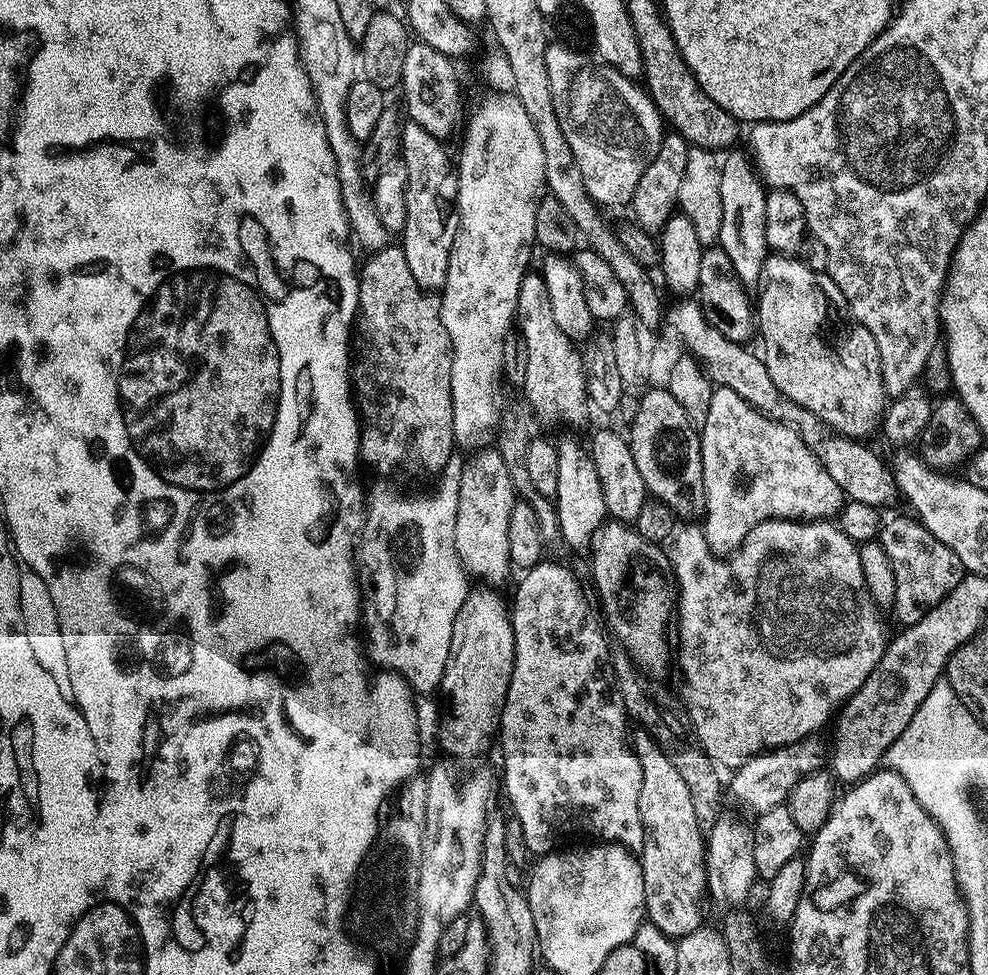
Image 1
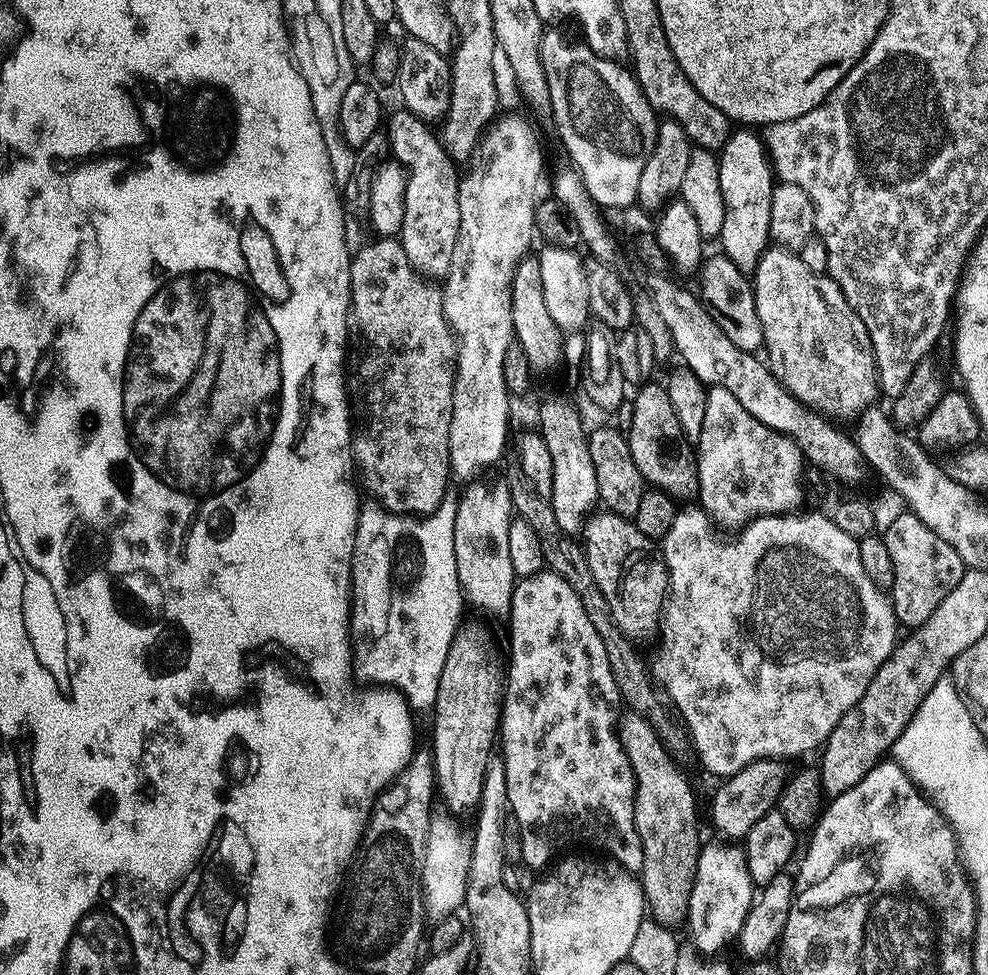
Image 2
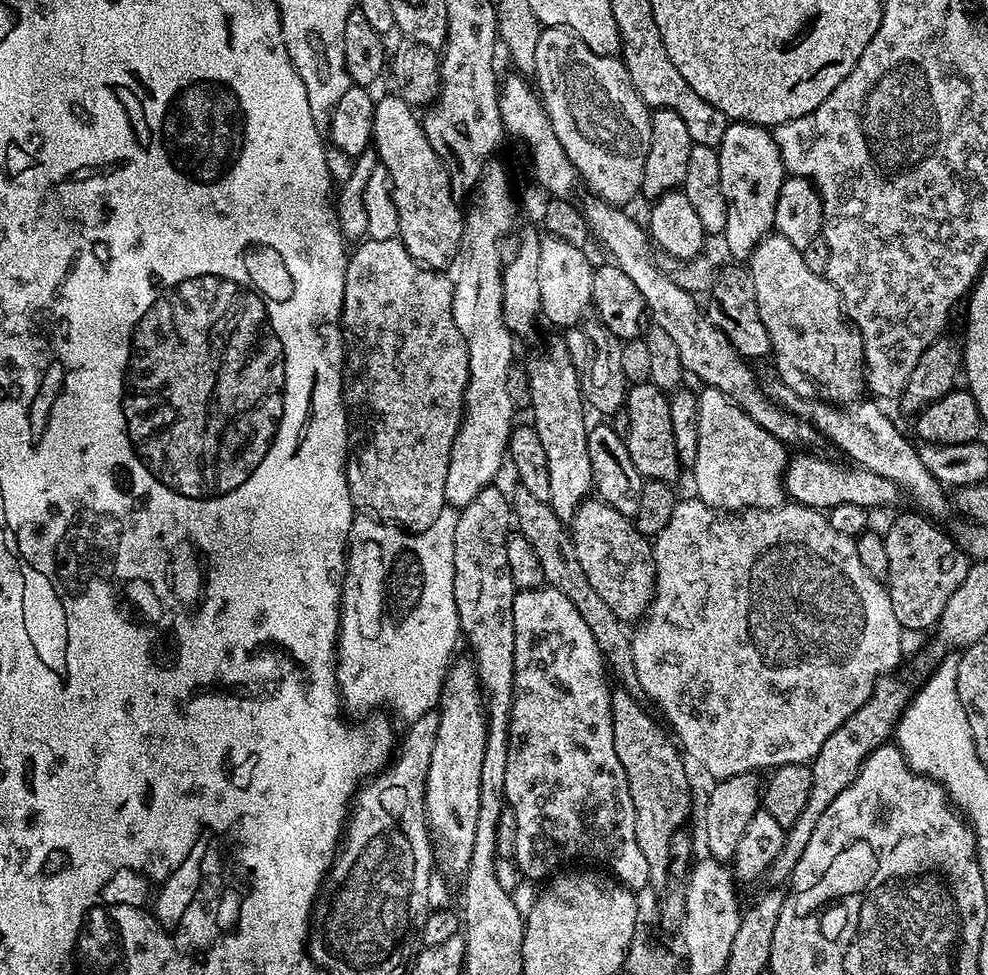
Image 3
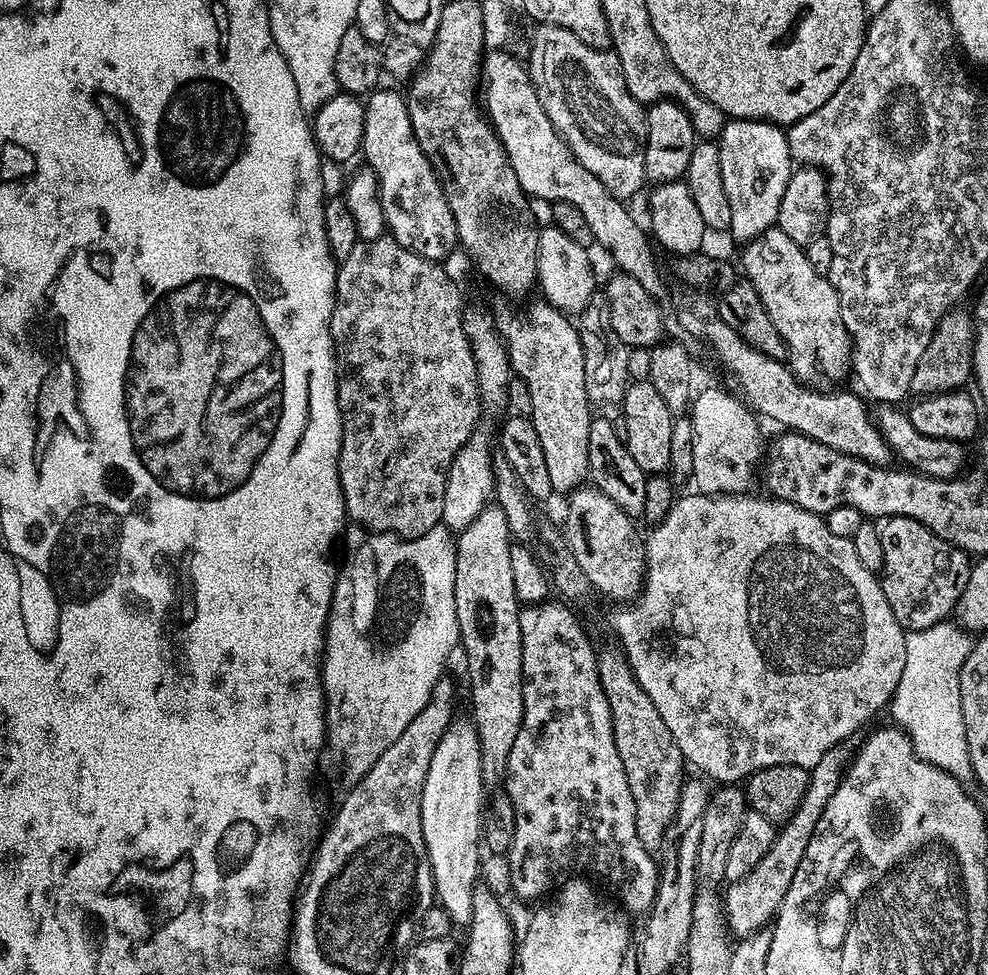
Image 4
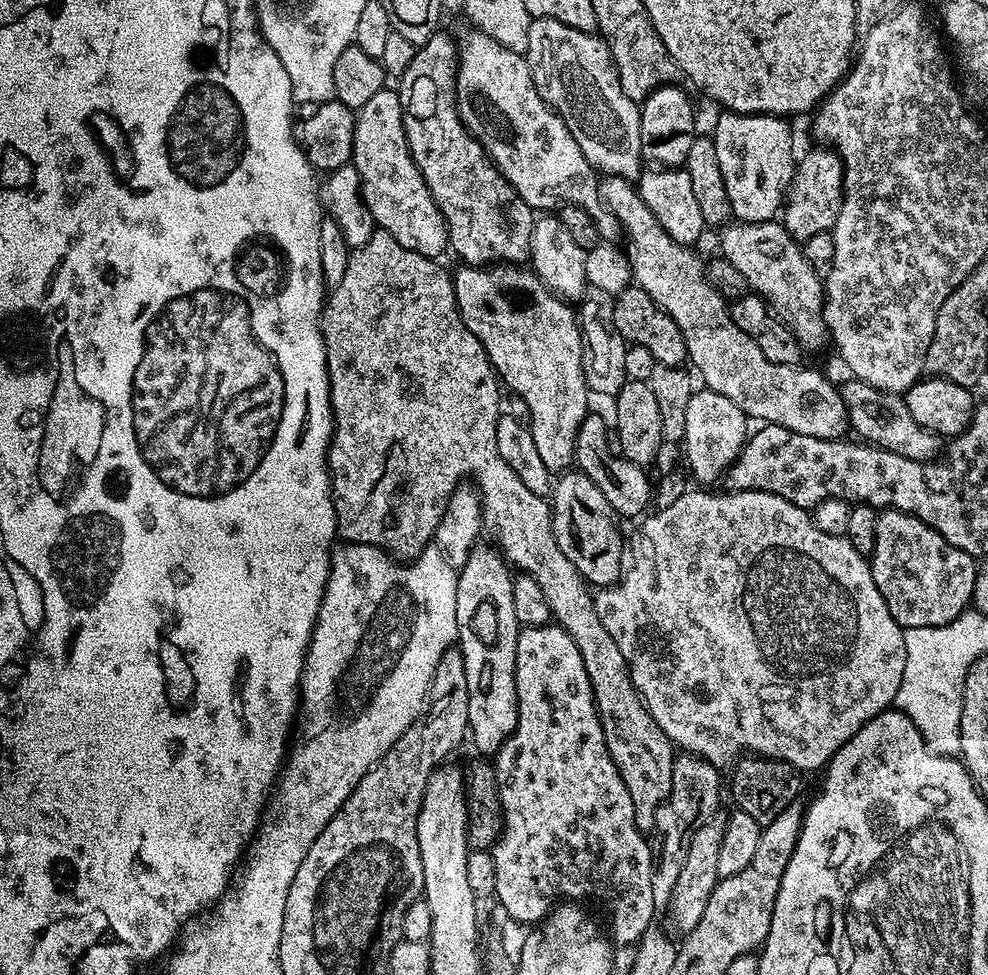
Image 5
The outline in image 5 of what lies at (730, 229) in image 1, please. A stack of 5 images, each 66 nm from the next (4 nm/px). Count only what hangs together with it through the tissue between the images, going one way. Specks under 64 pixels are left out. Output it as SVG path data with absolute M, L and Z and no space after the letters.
M725 111L716 120L716 132L711 133L714 150L718 150L718 166L726 182L726 195L730 197L732 215L746 224L760 224L771 220L781 211L789 184L792 183L794 155L792 156L792 128L787 119L767 114L745 114Z

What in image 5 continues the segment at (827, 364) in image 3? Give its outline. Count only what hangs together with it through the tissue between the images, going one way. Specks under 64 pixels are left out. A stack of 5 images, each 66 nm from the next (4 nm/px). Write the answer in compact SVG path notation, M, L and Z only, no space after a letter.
M775 219L760 224L732 222L721 232L724 232L720 236L723 259L741 272L755 295L768 301L769 308L794 334L801 349L827 345L830 337L824 320L825 281L806 262L803 247L784 229L783 223Z

